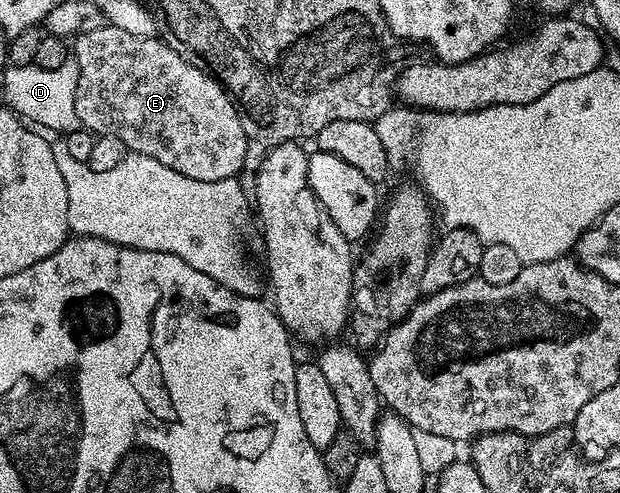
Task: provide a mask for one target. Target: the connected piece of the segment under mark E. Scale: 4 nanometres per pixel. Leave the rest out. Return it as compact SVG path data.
M112 26L96 28L90 32L84 30L78 32L77 41L71 44L71 58L79 66L79 82L75 90L75 114L79 114L81 127L88 128L97 136L119 138L119 142L123 142L129 152L147 154L147 158L155 158L155 162L163 162L163 166L171 166L171 170L179 170L179 174L187 174L187 178L195 178L201 182L217 182L223 178L234 178L238 175L237 171L245 164L245 151L251 147L251 144L241 125L237 107L234 106L232 98L226 94L218 80L213 79L204 68L198 66L192 59L182 55L172 43L164 44L163 41L157 40L158 38L153 36L136 36L125 28Z

